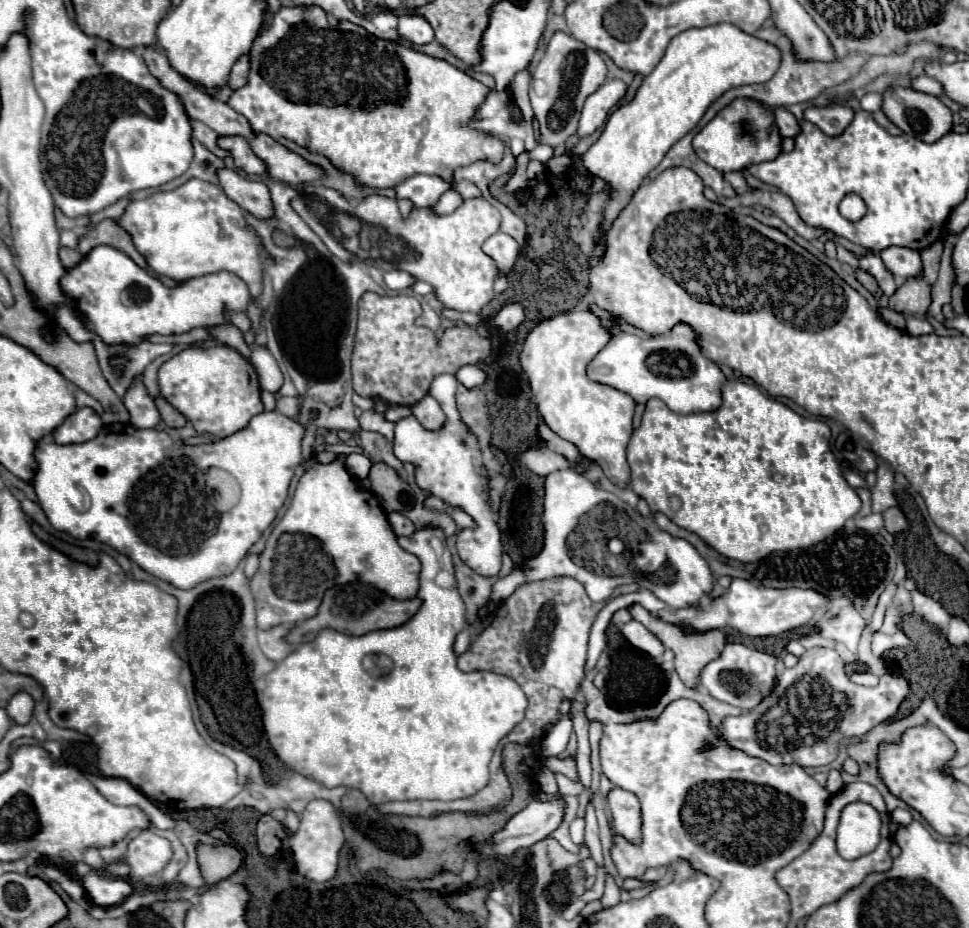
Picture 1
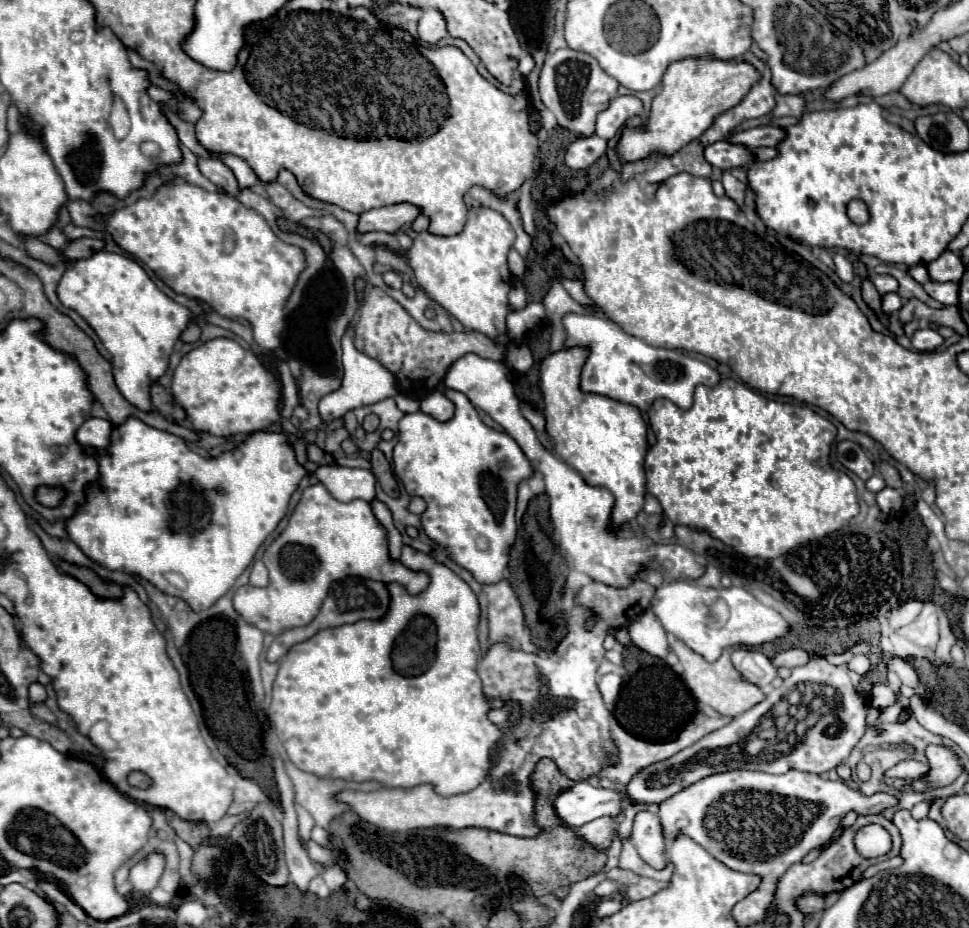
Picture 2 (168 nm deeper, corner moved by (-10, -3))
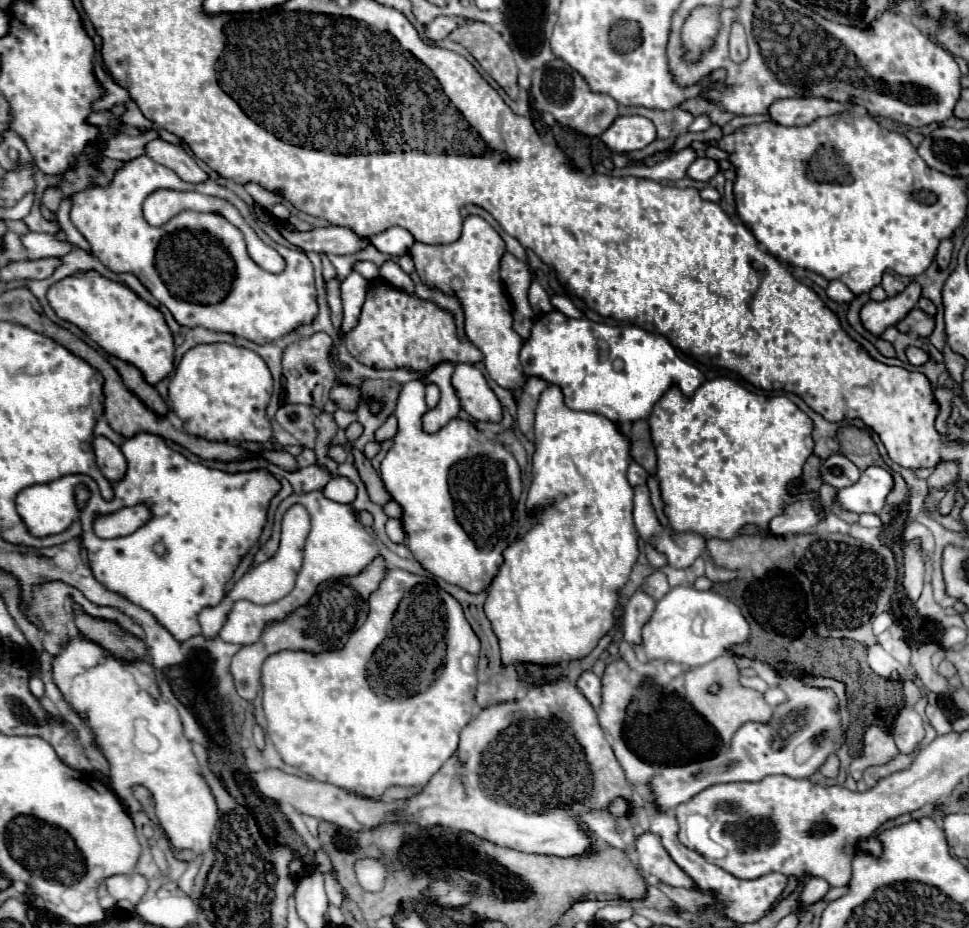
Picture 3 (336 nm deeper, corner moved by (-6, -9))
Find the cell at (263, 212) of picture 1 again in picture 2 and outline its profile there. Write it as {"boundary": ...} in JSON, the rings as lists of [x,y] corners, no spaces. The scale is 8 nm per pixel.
{"boundary":[[[198,157],[198,169],[200,169],[200,173],[204,177],[208,177],[222,191],[226,191],[230,195],[236,195],[238,193],[238,183],[236,183],[232,171],[226,165],[222,165],[220,161]]]}

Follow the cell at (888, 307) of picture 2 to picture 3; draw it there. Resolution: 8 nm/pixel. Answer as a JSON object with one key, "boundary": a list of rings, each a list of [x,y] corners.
{"boundary":[[[912,281],[896,297],[888,297],[884,301],[868,301],[860,311],[862,325],[872,335],[882,335],[888,327],[896,325],[910,309],[914,309],[920,297],[922,297],[922,285]]]}

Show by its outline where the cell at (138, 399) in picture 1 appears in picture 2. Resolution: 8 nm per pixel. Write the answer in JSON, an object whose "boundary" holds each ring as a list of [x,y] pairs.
{"boundary":[[[106,251],[74,261],[58,283],[58,299],[64,307],[74,309],[86,319],[112,355],[114,377],[120,393],[132,405],[150,411],[148,385],[158,381],[158,377],[168,369],[174,343],[194,315],[158,291],[154,281],[136,261],[120,253]]]}

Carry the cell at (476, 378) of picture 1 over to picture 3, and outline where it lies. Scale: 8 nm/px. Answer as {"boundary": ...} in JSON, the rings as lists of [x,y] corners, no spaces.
{"boundary":[[[458,363],[452,375],[452,385],[460,399],[462,409],[478,419],[500,423],[504,417],[504,405],[486,383],[482,371],[470,363]]]}

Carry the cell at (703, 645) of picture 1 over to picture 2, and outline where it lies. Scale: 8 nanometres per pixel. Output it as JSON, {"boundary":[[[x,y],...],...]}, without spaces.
{"boundary":[[[676,641],[674,643],[674,653],[680,657],[682,661],[682,667],[684,667],[684,677],[686,677],[686,683],[690,685],[694,697],[704,703],[704,705],[710,705],[714,711],[718,711],[720,715],[724,717],[736,717],[736,715],[742,715],[744,711],[748,711],[750,707],[754,707],[756,703],[760,703],[764,699],[764,693],[758,685],[754,683],[748,683],[732,665],[730,661],[730,651],[726,649],[718,661],[714,663],[708,663],[704,661],[698,653],[692,653],[692,649],[688,649],[682,641]]]}

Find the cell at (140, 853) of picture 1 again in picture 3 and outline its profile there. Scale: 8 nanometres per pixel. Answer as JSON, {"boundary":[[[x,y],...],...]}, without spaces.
{"boundary":[[[138,873],[114,875],[114,877],[106,879],[106,887],[108,887],[110,895],[114,895],[118,901],[126,899],[136,905],[144,897],[144,893],[148,891],[148,879]]]}

